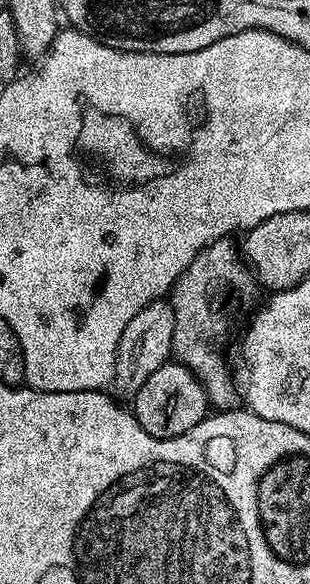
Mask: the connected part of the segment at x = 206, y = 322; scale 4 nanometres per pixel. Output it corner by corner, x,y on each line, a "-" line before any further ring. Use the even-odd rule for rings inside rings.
231,237
219,238
214,244
202,248
170,291
174,308
172,353
175,361
194,372
209,403
217,411
233,409
241,401
242,394
233,367
228,367
227,360
216,347
216,337
227,328
228,318
234,317
243,306
257,305
258,279
246,265
237,243
235,246
232,241

